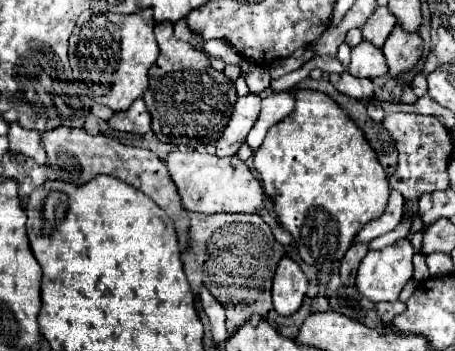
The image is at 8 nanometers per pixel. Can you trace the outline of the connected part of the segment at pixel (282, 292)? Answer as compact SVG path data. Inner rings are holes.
M283 257L273 277L273 305L279 315L293 315L305 299L309 281L291 257Z

